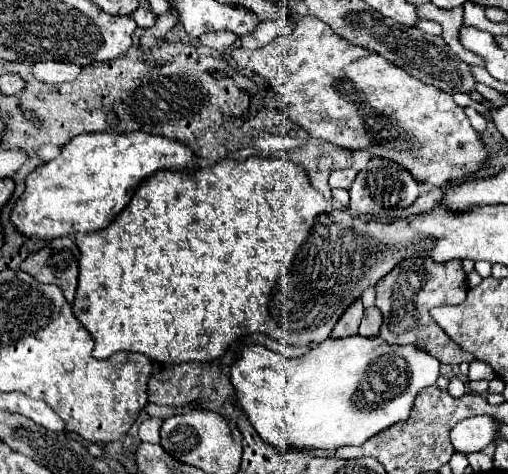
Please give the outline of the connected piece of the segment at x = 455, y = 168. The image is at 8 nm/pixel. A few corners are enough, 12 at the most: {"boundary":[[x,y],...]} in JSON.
{"boundary":[[302,18],[238,68],[288,118],[448,188],[488,156],[450,94]]}

